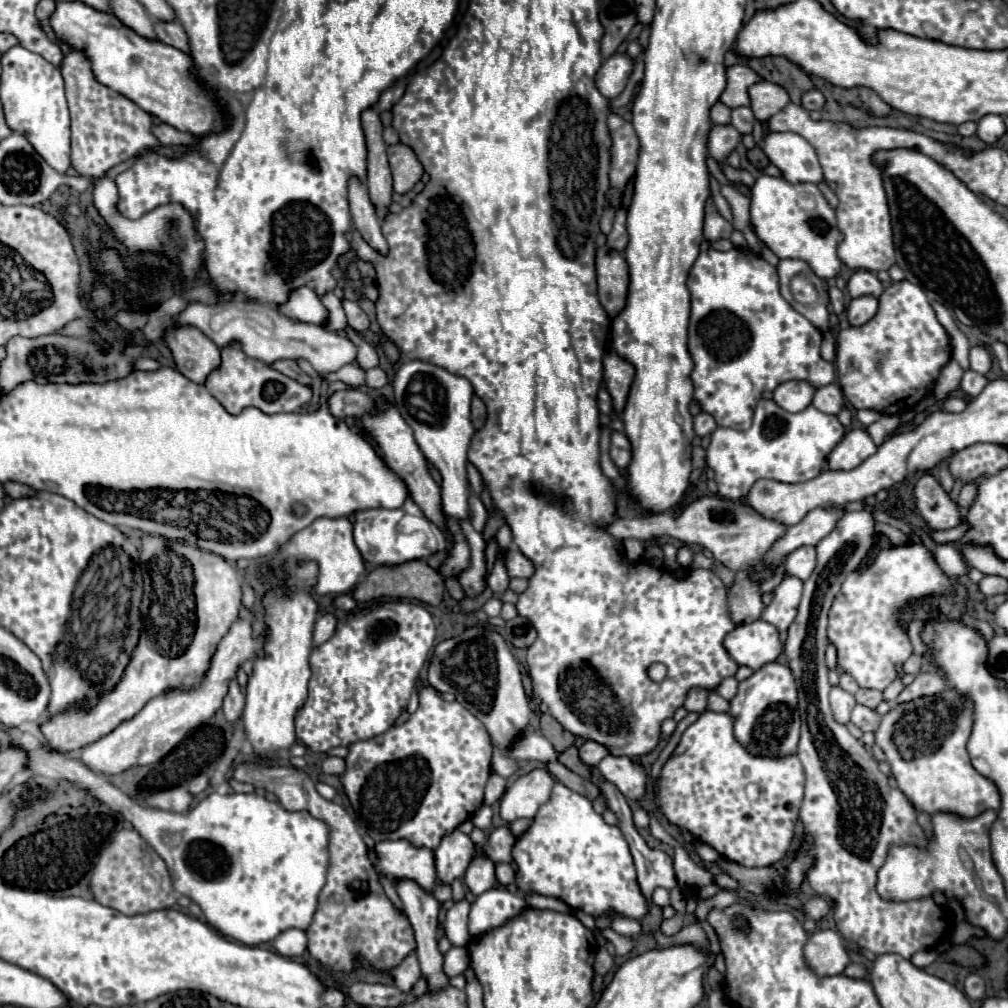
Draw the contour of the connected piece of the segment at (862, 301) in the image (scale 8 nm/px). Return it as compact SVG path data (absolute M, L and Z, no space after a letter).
M861 296L851 300L851 304L847 306L847 320L851 326L863 326L865 322L869 322L869 318L873 318L877 314L877 298L873 296Z

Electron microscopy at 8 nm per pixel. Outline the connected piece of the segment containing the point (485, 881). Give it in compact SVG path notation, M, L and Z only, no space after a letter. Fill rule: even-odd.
M477 856L467 874L463 876L465 878L465 884L467 888L477 896L477 894L483 894L485 890L493 888L497 884L497 878L495 878L495 864L483 856Z

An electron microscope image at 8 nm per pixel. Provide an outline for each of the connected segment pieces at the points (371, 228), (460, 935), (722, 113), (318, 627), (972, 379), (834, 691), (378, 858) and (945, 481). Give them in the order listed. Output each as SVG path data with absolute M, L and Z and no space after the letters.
M351 178L349 182L349 208L355 230L365 238L365 242L369 242L369 246L373 246L373 250L387 254L389 248L381 234L381 222L375 214L375 206L369 200L367 186L363 186L363 182L359 182L357 178Z
M467 898L453 902L453 906L447 910L445 918L445 936L453 946L465 946L469 942L469 930L467 930L467 916L469 916L469 902Z
M715 102L713 104L713 108L711 108L711 120L715 124L729 124L731 122L729 116L731 116L731 108L729 106L725 106L723 102Z
M325 614L325 616L321 616L315 622L315 628L313 628L313 648L321 646L321 642L327 642L333 636L335 624L337 624L337 620L335 620L333 614Z
M967 370L967 372L963 374L963 380L961 380L961 390L963 390L965 394L969 394L969 396L977 396L987 384L989 384L987 376L977 374L977 372L973 372L973 370Z
M841 686L831 688L831 710L833 710L833 716L837 718L837 722L847 724L855 704L857 704L855 698L849 692L845 692Z
M385 840L375 844L371 856L375 858L377 872L393 880L411 878L421 884L427 892L433 890L437 874L433 852L429 848L415 848L407 840Z
M947 460L943 462L943 464L939 464L939 482L941 482L941 486L943 486L943 490L947 492L947 494L951 494L951 490L953 490L953 478L951 478L951 474L947 472Z

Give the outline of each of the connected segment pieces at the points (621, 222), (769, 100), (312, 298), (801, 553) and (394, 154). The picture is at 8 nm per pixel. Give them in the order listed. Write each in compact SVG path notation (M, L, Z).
M619 208L617 210L617 216L615 216L615 222L613 222L613 230L607 234L607 246L613 246L613 250L617 252L623 252L625 246L627 246L627 228L625 228L625 210Z
M757 82L749 88L751 96L751 110L757 120L765 122L773 114L777 114L785 104L789 104L789 94L785 88L773 84L773 82Z
M301 286L299 290L291 292L287 304L279 306L279 312L283 312L289 318L317 324L317 326L323 326L327 322L325 306L321 304L319 296L307 286Z
M801 546L795 552L791 552L785 560L785 574L795 576L799 580L807 580L815 568L815 548L813 546Z
M405 144L389 146L389 166L393 172L393 190L399 194L409 192L423 176L423 166L415 152Z

